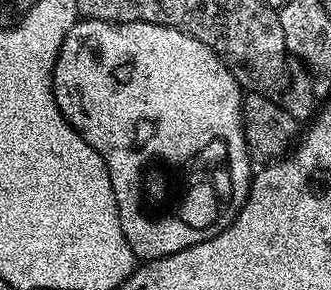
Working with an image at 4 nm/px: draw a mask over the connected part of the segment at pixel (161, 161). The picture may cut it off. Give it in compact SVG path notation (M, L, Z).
M82 18L66 33L58 58L54 62L52 89L58 109L66 117L70 127L96 152L100 152L104 169L112 180L112 192L116 192L116 204L120 212L120 224L126 242L132 248L135 259L149 260L172 256L192 244L214 238L224 228L234 223L235 216L250 197L250 160L252 154L247 149L242 131L243 91L232 76L232 72L200 40L188 36L171 26L148 24L147 22L105 22L99 18Z

